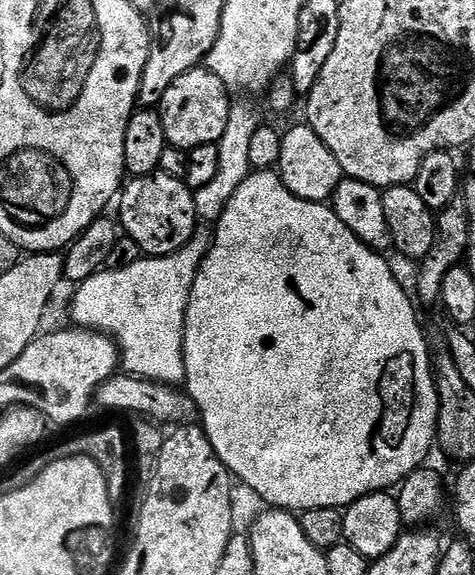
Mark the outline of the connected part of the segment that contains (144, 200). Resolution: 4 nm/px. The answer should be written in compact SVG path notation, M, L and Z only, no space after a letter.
M159 171L148 177L132 177L119 194L119 205L118 221L123 232L138 243L141 254L150 257L165 257L178 251L190 243L198 228L195 192L181 178Z

